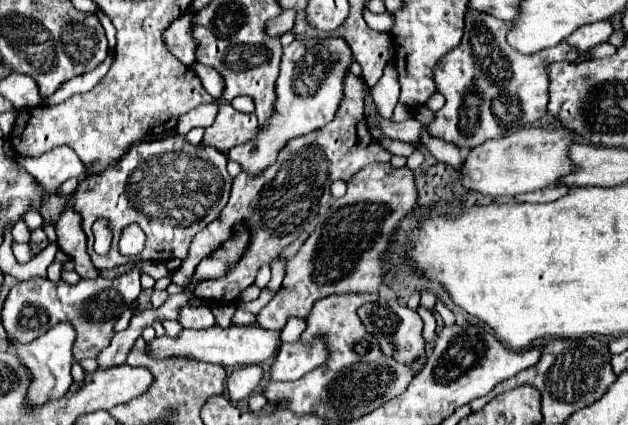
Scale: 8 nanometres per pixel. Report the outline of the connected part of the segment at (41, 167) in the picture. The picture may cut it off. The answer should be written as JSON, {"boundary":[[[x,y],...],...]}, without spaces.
{"boundary":[[[59,145],[51,151],[43,153],[41,157],[17,157],[17,163],[31,173],[31,177],[45,189],[45,195],[57,191],[69,178],[79,178],[85,173],[85,165],[79,161],[77,153],[71,151],[67,145]]]}

